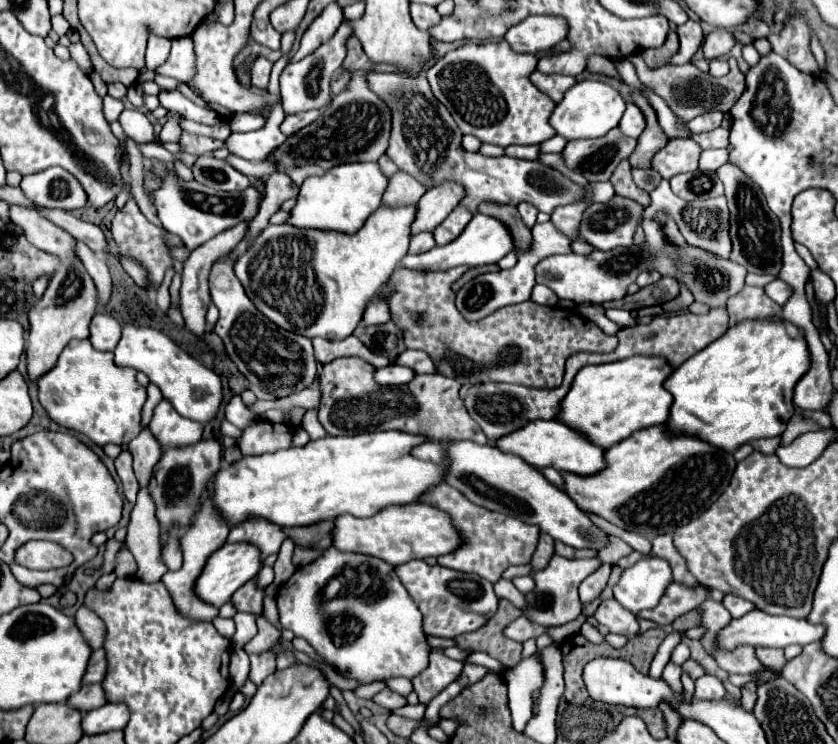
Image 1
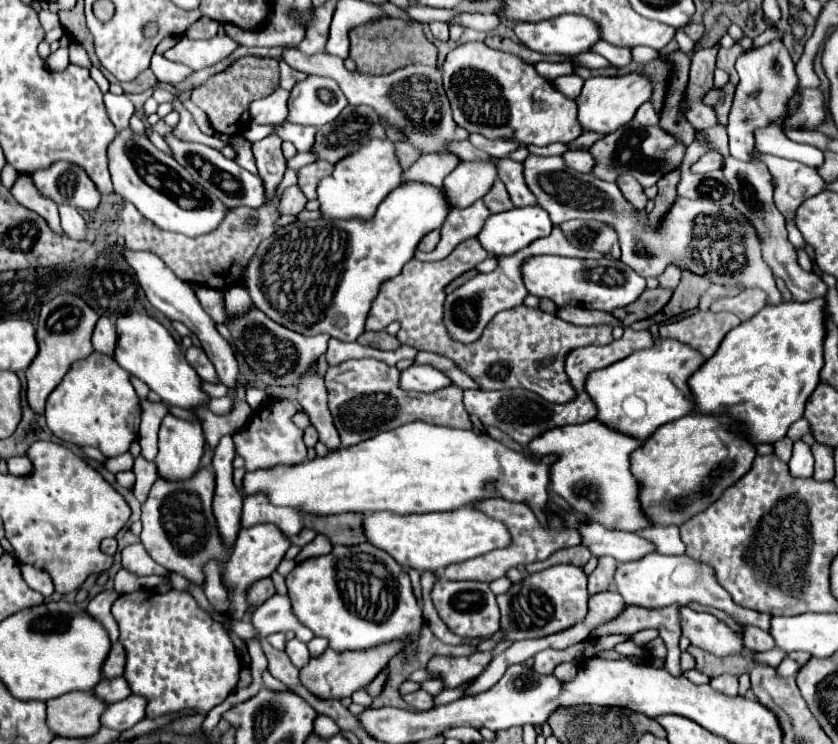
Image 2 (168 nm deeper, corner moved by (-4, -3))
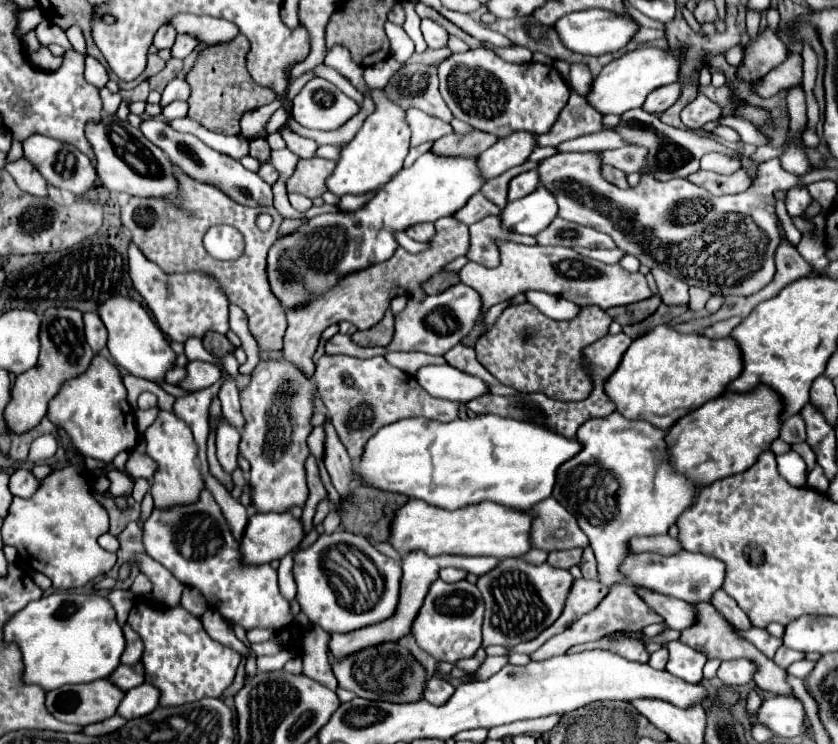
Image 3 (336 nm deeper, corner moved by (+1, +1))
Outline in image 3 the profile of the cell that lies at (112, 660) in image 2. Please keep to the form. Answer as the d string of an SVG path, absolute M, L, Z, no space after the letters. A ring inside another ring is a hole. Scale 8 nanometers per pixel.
M127 624L123 626L123 634L125 634L125 650L121 654L121 664L135 664L143 654L143 642Z

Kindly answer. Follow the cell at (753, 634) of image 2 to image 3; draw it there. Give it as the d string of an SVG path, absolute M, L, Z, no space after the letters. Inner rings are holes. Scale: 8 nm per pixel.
M719 590L719 592L715 592L715 596L711 598L711 604L717 608L717 612L723 616L723 618L727 618L737 630L749 630L749 628L753 628L753 624L751 624L751 620L747 618L747 614L737 606L737 602L731 598L731 596L727 596L723 590Z

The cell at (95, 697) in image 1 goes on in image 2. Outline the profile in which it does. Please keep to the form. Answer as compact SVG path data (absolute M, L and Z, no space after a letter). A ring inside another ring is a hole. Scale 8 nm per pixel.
M118 676L118 678L104 678L100 680L100 684L94 688L96 696L102 698L104 702L112 704L112 702L118 702L118 700L124 700L126 696L130 696L130 688L128 688L128 682L124 680L124 676Z

